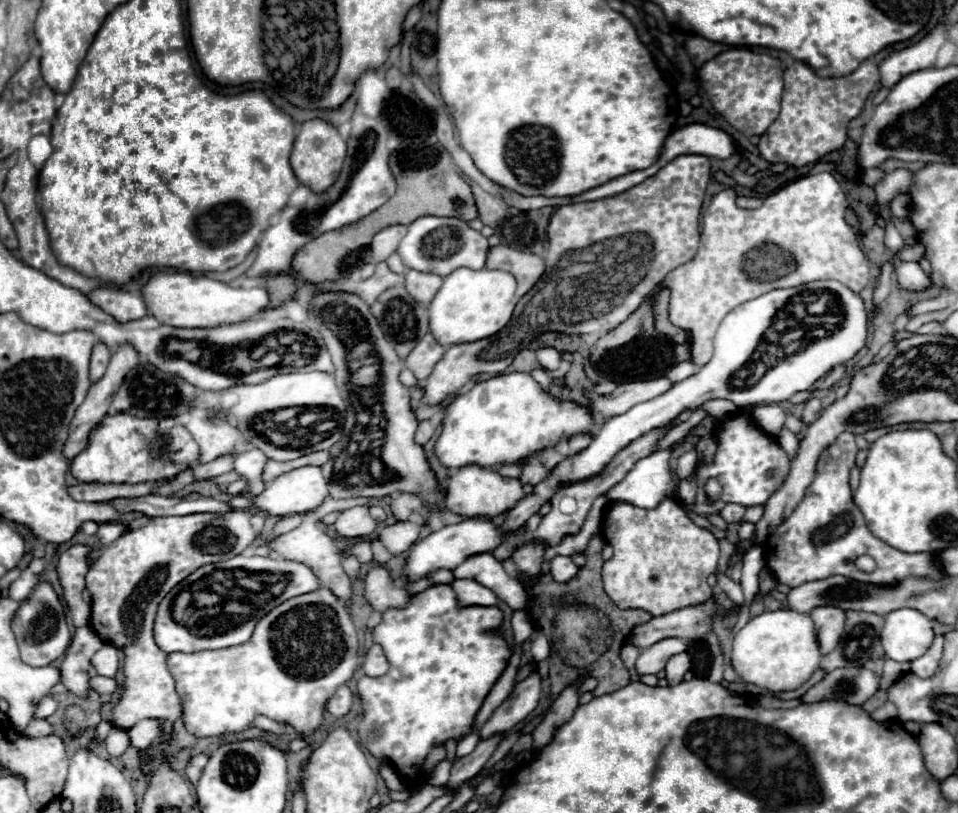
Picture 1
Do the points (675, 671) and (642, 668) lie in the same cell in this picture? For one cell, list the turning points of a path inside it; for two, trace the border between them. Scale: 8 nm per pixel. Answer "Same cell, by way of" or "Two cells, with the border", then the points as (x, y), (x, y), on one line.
Two cells, with the border (664, 670), (665, 666), (667, 665), (667, 662), (669, 661), (669, 658), (672, 658), (675, 654), (680, 653), (682, 649), (685, 649)

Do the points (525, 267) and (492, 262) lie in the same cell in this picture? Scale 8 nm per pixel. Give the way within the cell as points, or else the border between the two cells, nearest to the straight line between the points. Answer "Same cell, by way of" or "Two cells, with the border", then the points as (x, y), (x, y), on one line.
Same cell, by way of (509, 252)

